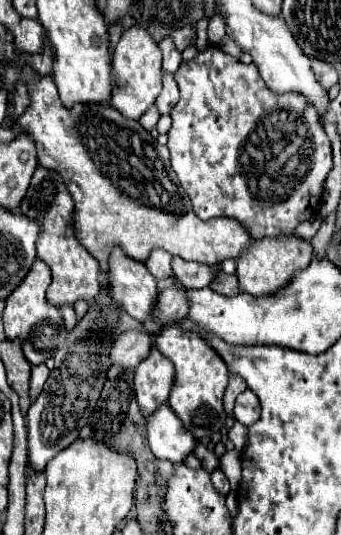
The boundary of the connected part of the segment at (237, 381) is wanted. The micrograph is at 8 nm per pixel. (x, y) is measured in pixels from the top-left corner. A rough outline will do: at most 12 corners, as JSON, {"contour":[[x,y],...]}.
{"contour":[[230,375],[224,409],[228,417],[234,415],[234,401],[246,391],[246,381],[238,375]]}

